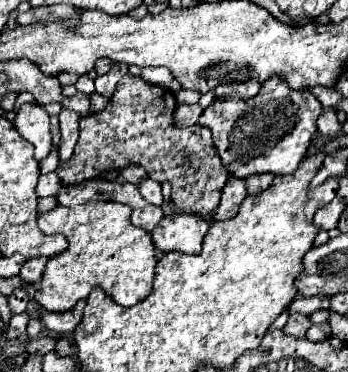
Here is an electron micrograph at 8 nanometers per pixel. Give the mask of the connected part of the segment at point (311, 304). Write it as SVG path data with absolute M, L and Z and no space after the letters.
M297 295L295 301L289 305L289 313L313 313L319 309L329 309L329 297L327 295L313 295L313 297L305 297L305 295Z

